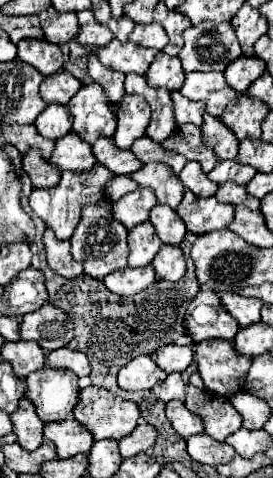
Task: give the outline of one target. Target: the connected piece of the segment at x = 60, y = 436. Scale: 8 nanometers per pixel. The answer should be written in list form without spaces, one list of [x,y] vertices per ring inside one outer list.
[[[73,416],[61,422],[45,426],[45,438],[57,448],[57,458],[69,458],[75,454],[87,454],[93,446],[93,434],[81,426]]]

